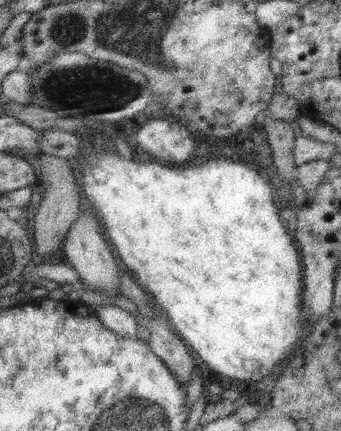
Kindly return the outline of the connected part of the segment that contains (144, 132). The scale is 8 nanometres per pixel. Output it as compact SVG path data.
M156 114L138 128L134 140L149 159L182 164L194 152L191 133L180 121Z

